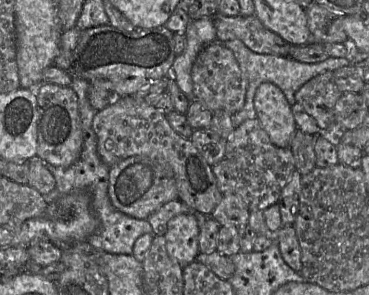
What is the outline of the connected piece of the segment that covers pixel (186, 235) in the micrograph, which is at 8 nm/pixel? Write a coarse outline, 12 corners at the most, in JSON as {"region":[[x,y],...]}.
{"region":[[179,214],[164,234],[169,256],[182,267],[196,261],[199,217]]}

